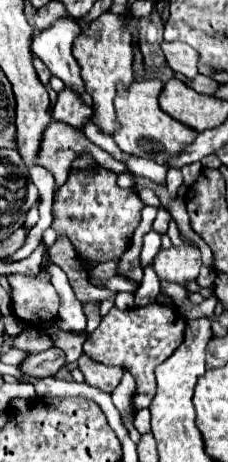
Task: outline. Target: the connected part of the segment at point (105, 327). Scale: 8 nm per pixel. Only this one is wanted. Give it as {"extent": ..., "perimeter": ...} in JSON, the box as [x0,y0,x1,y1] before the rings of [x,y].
{"extent":[83,303,187,409],"perimeter":[[[149,303],[145,307],[131,307],[119,311],[113,307],[99,323],[99,327],[87,337],[83,345],[83,353],[98,363],[125,367],[135,379],[135,395],[133,407],[145,409],[149,407],[155,395],[155,367],[169,359],[173,351],[185,337],[187,319],[179,315],[179,311],[169,303]]]}

